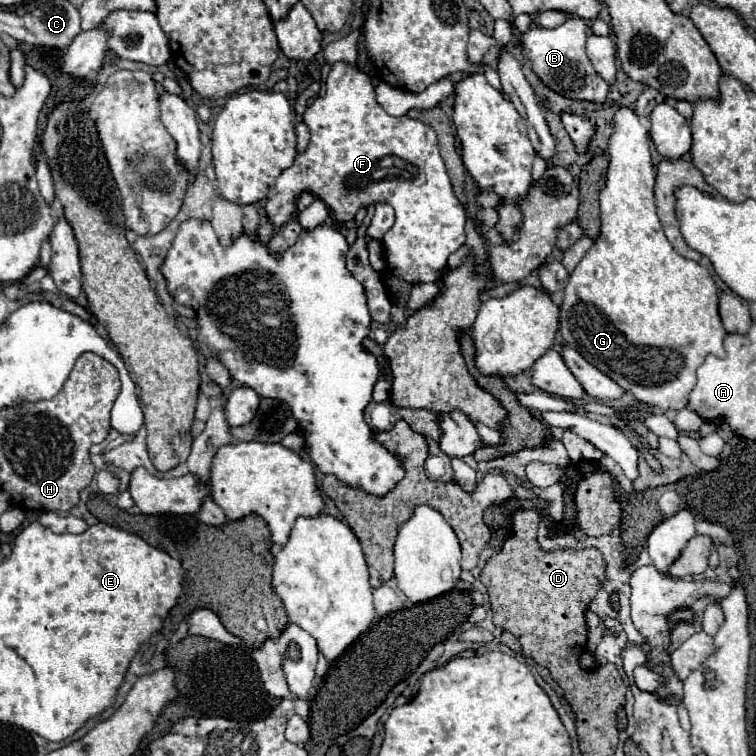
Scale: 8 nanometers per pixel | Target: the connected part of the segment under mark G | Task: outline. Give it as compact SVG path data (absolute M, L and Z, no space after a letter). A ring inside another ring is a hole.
M619 108L615 112L615 132L609 142L607 184L599 194L601 234L571 272L565 286L559 332L587 362L613 378L637 400L661 410L681 410L687 406L687 396L695 386L695 370L703 360L709 354L725 356L723 338L727 332L719 318L719 288L709 276L709 270L679 256L665 238L655 210L653 184L655 168L651 164L649 134L633 110Z

